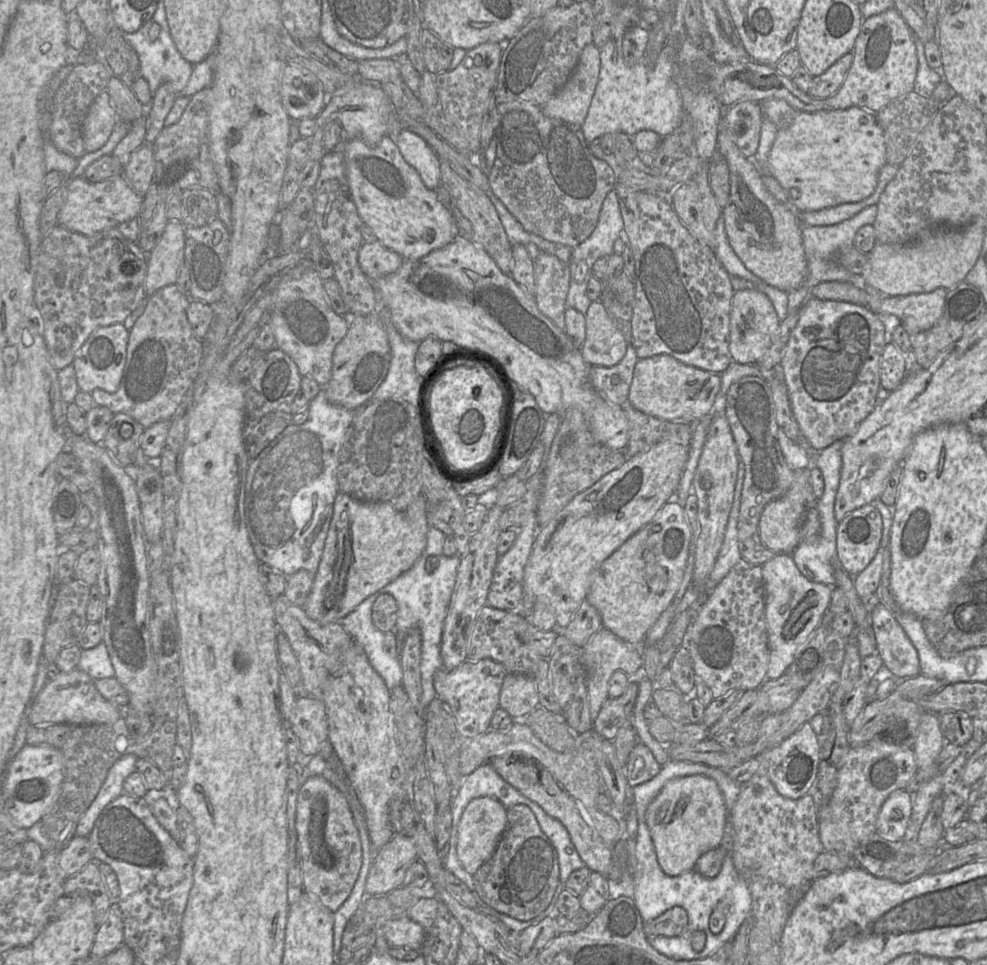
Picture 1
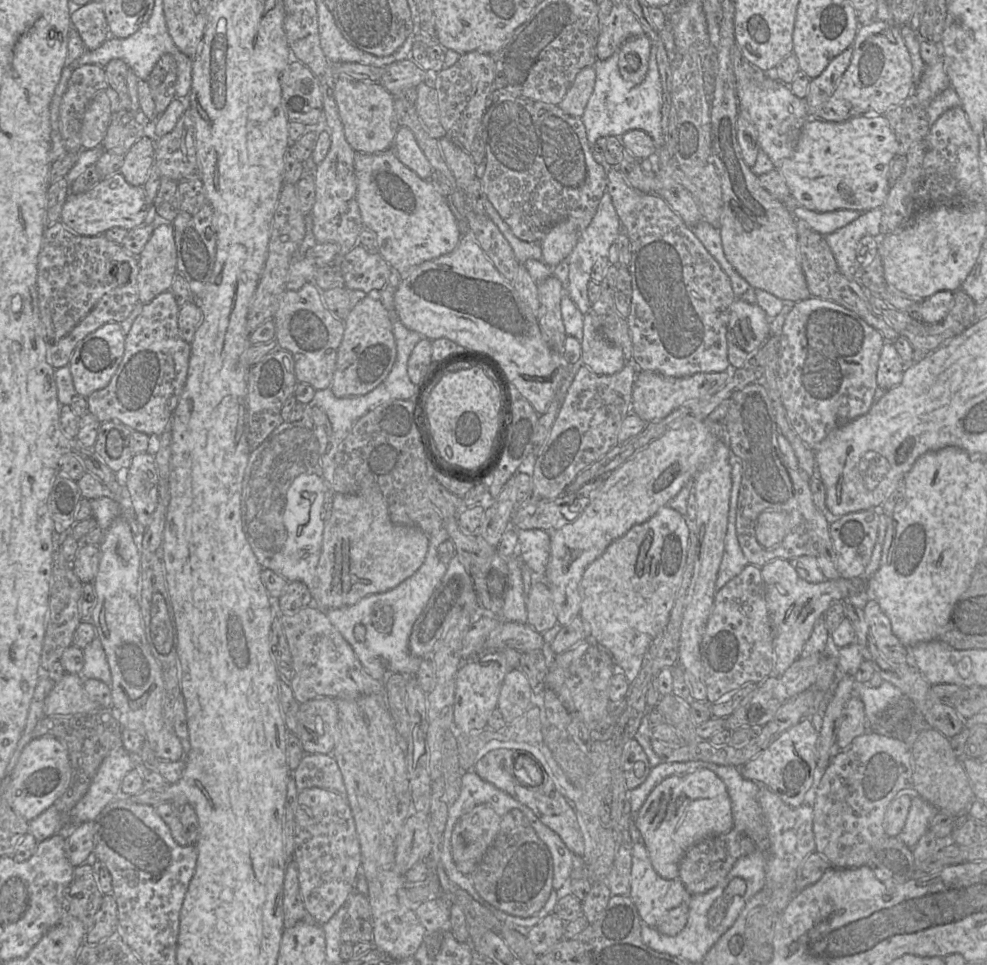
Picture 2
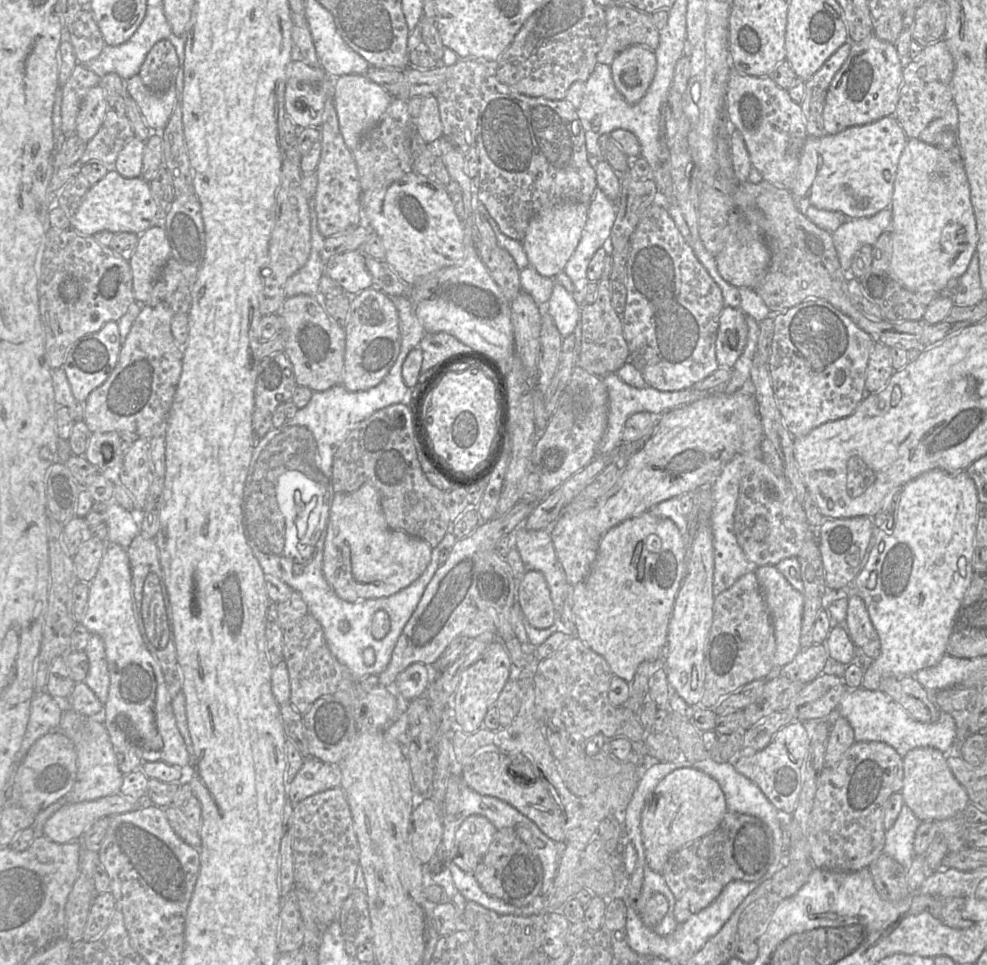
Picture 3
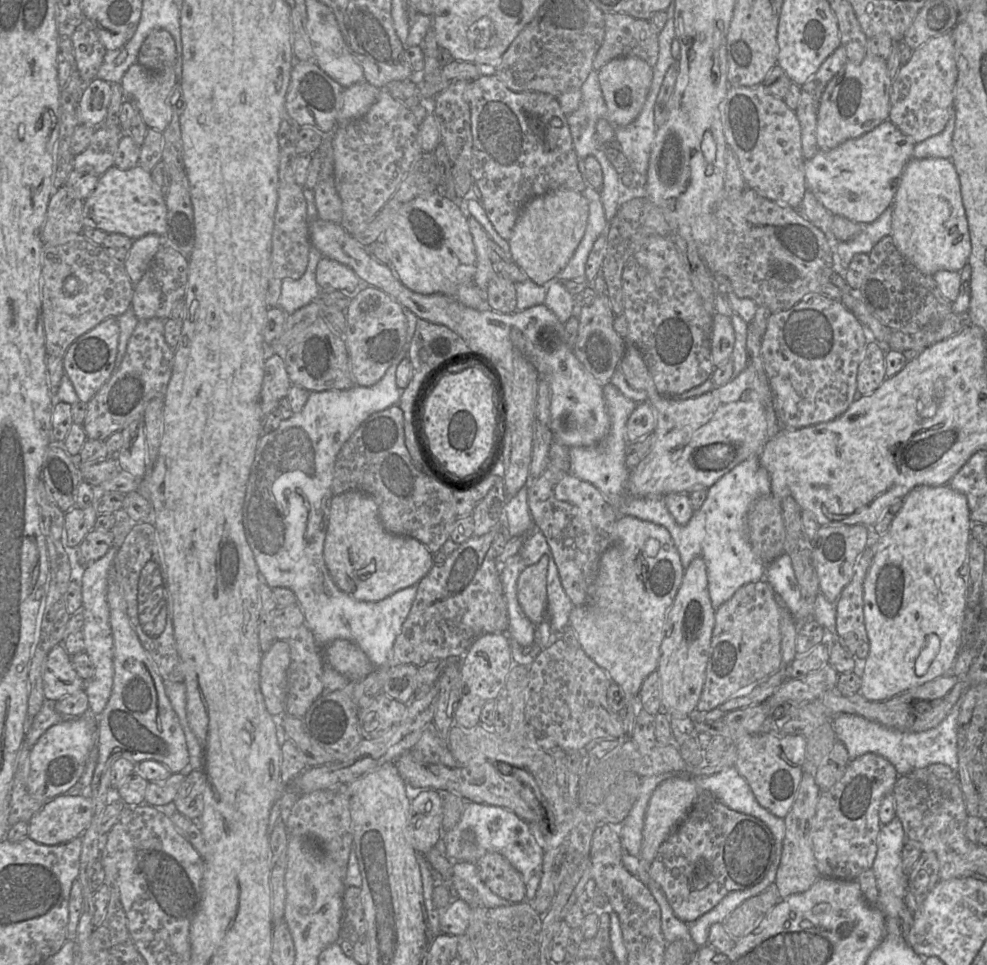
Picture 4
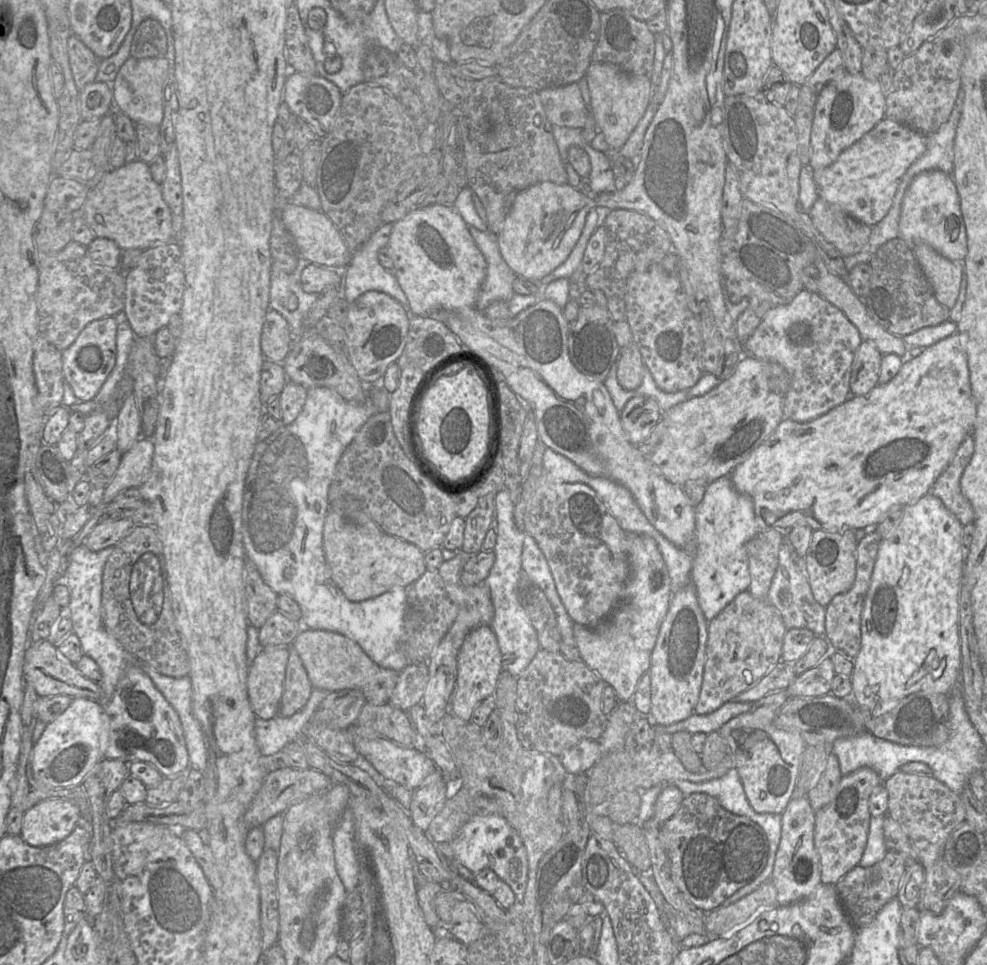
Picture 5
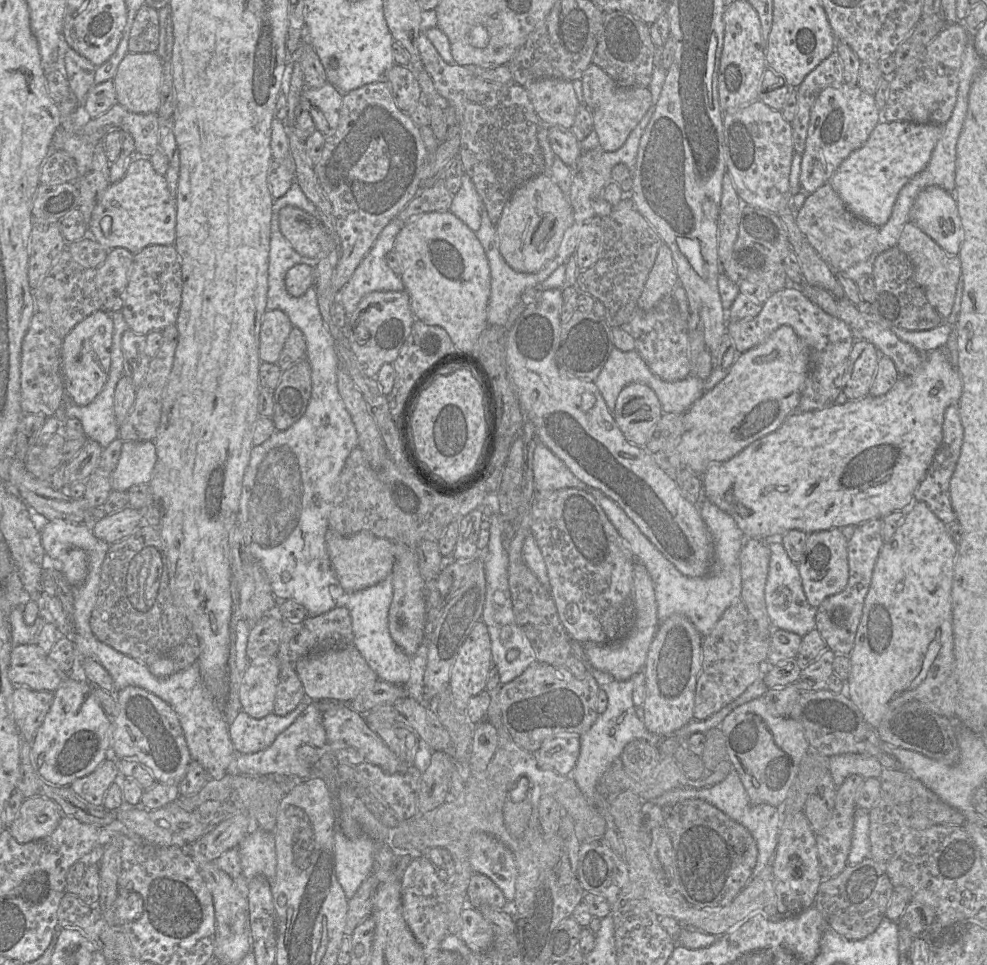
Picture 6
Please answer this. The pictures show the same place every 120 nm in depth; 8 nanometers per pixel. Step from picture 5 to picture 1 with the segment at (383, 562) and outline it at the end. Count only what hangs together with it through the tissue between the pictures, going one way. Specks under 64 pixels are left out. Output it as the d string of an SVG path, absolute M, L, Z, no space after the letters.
M339 492L311 592L302 606L307 616L322 625L340 623L366 598L413 566L425 549L428 528L427 501L422 494L404 511L397 511L388 502L364 502Z

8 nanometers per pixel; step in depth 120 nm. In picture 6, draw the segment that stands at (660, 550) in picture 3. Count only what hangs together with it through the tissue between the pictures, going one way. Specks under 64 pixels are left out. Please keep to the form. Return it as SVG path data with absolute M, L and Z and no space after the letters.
M635 561L633 571L634 626L622 640L609 644L584 644L584 651L591 666L611 675L618 681L626 681L644 668L648 650L659 627L657 602L652 579L646 567Z

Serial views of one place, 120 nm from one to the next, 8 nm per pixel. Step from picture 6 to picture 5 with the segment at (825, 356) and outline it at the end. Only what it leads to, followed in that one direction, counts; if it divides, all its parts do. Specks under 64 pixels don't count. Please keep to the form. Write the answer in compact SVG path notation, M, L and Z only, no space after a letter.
M803 289L791 303L771 306L753 334L745 341L744 351L759 360L775 362L786 370L789 385L783 403L784 418L804 423L847 401L852 363L861 342L862 338L857 328L840 309L817 292Z

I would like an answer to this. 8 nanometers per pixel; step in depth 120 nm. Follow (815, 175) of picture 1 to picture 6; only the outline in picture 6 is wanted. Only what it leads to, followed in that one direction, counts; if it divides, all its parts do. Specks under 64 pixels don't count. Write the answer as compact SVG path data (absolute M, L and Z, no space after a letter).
M882 119L867 141L852 152L828 182L856 216L880 228L889 220L902 187L929 163L943 125Z

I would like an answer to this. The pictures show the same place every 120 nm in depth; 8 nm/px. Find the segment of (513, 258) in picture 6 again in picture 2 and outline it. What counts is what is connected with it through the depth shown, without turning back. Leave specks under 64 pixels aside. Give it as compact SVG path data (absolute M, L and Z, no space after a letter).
M568 218L556 224L540 241L542 261L554 268L570 255L579 236L575 219Z

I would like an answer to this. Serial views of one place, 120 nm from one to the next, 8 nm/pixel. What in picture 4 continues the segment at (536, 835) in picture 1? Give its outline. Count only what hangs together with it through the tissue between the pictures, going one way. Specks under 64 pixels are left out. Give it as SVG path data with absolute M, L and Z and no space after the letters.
M497 852L484 854L476 868L484 885L497 896L511 902L526 900L526 887L521 874Z

